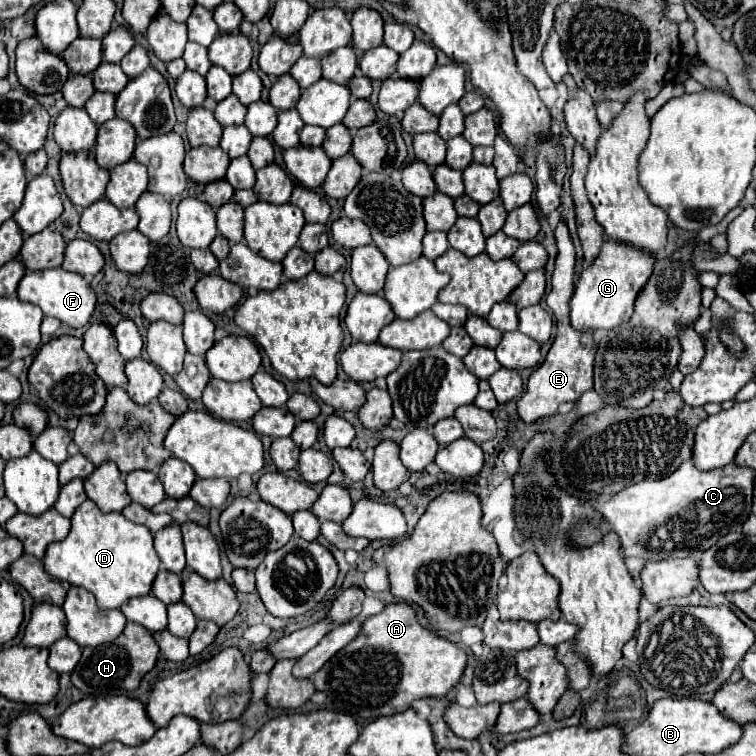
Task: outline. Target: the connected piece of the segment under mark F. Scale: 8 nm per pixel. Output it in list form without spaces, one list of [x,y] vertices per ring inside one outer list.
[[[50,268],[50,270],[38,270],[38,272],[28,270],[18,284],[18,298],[22,302],[30,302],[38,306],[44,312],[44,316],[58,318],[60,322],[72,328],[86,326],[96,306],[96,294],[92,286],[80,274],[74,274],[62,268]]]

